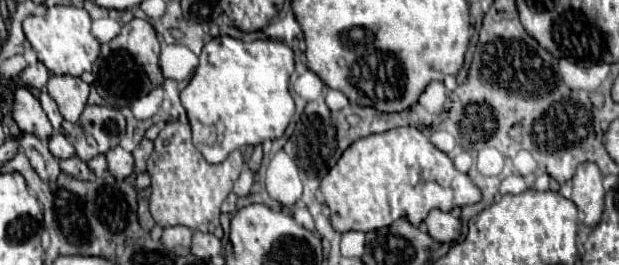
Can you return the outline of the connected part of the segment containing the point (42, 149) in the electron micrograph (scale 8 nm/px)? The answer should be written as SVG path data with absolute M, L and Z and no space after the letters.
M19 132L17 138L19 138L19 146L27 154L27 158L29 158L31 166L35 168L35 172L39 174L39 178L43 182L55 182L57 176L61 174L59 160L49 152L47 144L25 132Z

